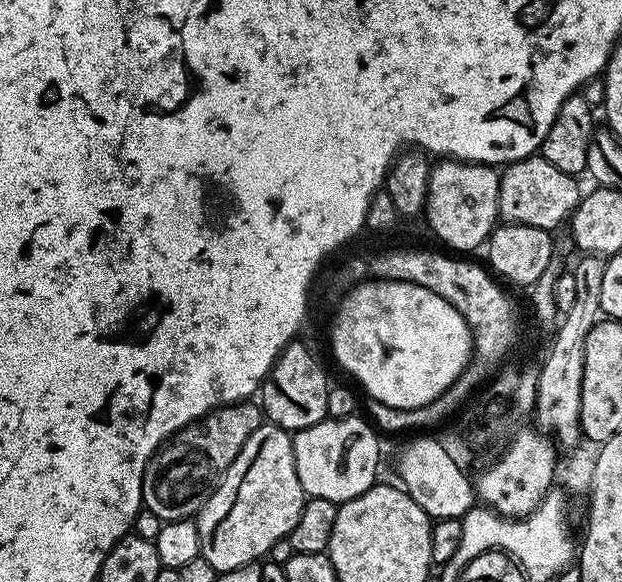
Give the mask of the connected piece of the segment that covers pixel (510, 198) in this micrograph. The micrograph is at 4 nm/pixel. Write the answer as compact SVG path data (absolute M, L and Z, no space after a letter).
M540 153L508 163L500 175L497 212L505 224L527 224L531 228L556 231L556 226L572 215L583 197L583 189L577 183L580 181L572 174L559 172L559 168L542 158Z

